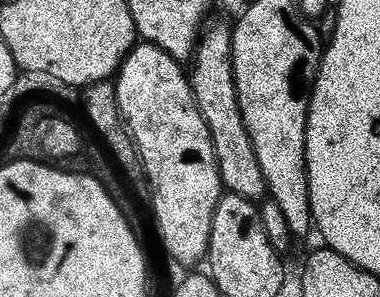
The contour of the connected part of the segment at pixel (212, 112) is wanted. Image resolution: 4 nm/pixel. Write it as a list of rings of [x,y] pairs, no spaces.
[[[227,22],[211,23],[201,30],[200,38],[196,40],[196,50],[190,60],[192,95],[206,121],[206,129],[210,129],[221,188],[258,203],[267,196],[267,191],[258,157],[254,157],[254,145],[250,145],[250,137],[242,121],[242,109],[238,109],[232,68],[232,32]]]

